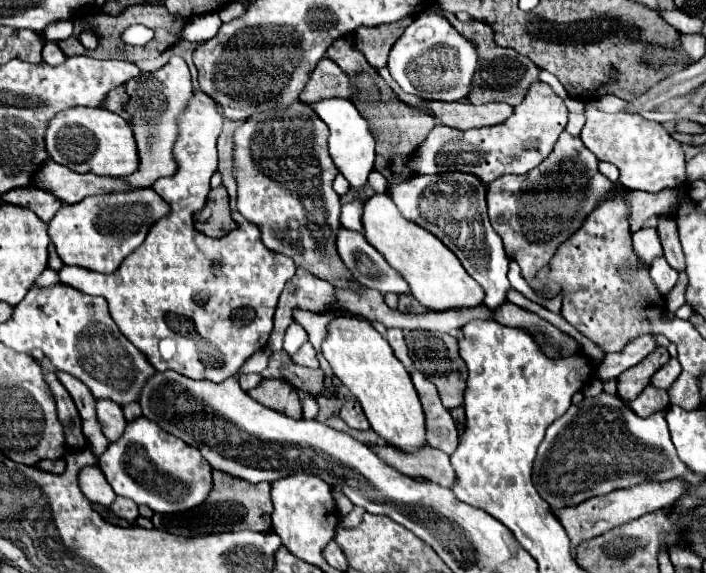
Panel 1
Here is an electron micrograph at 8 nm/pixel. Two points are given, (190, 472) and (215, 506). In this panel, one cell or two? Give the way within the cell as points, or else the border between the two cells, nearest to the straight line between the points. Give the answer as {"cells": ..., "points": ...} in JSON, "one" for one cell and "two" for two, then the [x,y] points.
{"cells":"two","points":[[154,513],[169,515],[174,513],[183,513],[201,507],[206,502],[206,499],[209,497],[209,494],[213,489],[212,469]]}

